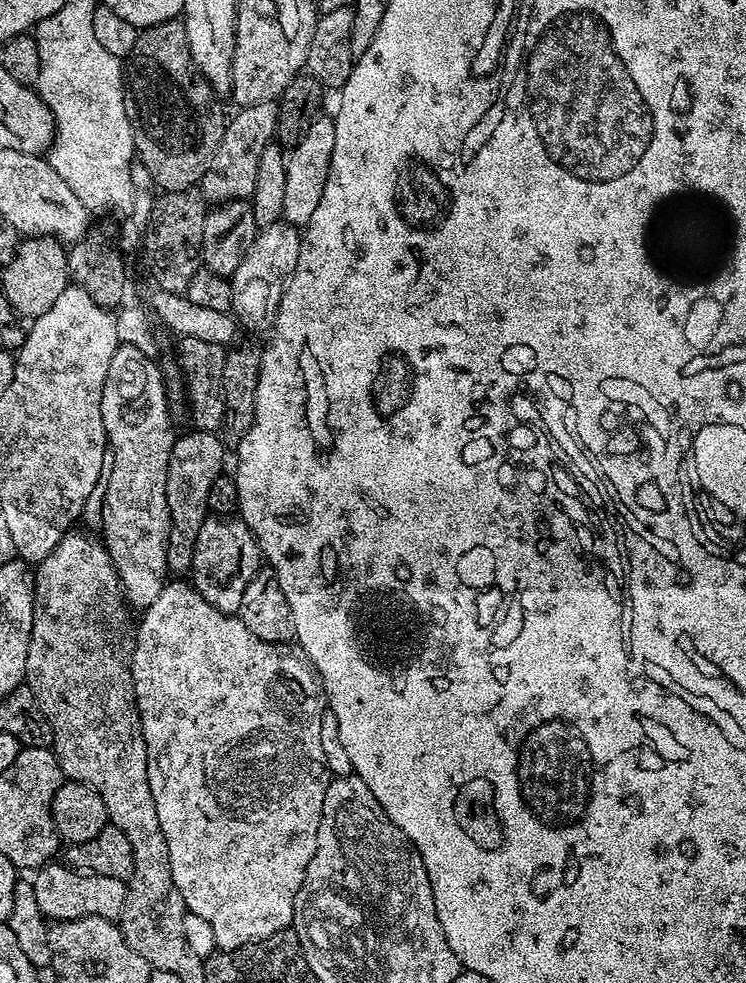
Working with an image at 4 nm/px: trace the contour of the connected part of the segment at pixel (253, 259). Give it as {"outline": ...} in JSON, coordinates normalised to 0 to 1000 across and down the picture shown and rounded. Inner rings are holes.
{"outline":[[[385,226],[361,228],[332,252],[324,271],[314,275],[311,286],[311,317],[323,331],[332,334],[363,335],[370,328],[378,299],[391,284],[391,276],[402,257],[403,233]]]}

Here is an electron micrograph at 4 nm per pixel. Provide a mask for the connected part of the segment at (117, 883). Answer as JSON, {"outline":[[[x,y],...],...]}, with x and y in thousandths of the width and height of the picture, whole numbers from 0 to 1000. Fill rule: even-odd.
{"outline":[[[66,877],[58,883],[47,884],[44,891],[48,892],[42,892],[40,895],[46,901],[46,914],[51,914],[51,926],[56,926],[59,933],[70,938],[105,936],[111,932],[135,932],[151,938],[160,937],[172,908],[168,896],[114,889],[90,878],[88,880],[75,878]]]}

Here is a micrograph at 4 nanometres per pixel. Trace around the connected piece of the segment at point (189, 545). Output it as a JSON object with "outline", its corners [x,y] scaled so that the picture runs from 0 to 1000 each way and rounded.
{"outline":[[[256,437],[248,444],[237,443],[231,450],[228,474],[225,475],[225,490],[223,505],[231,534],[225,544],[225,580],[227,583],[251,583],[257,577],[257,561],[265,547],[265,539],[271,539],[282,518],[277,508],[282,494],[287,494],[287,486],[300,479],[300,452],[290,439]]]}

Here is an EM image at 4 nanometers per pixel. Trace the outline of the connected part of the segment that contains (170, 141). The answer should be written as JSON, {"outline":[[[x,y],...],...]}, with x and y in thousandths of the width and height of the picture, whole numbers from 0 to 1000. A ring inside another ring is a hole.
{"outline":[[[240,19],[224,20],[216,24],[208,24],[200,28],[192,30],[184,36],[180,43],[180,51],[169,58],[169,94],[174,99],[174,117],[177,119],[177,139],[182,145],[182,159],[186,166],[200,171],[201,179],[210,192],[220,195],[251,195],[261,192],[267,188],[268,183],[276,177],[276,169],[282,169],[282,161],[287,161],[287,153],[292,153],[292,144],[298,144],[298,136],[303,125],[303,117],[295,111],[292,96],[282,87],[282,83],[276,83],[276,79],[268,72],[263,70],[260,59],[255,55],[255,47],[245,23]]]}

